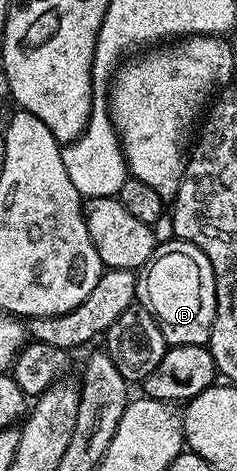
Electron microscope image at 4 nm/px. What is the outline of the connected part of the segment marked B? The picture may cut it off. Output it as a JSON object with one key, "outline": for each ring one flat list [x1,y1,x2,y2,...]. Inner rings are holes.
{"outline":[[176,238,169,243,159,243,157,254,147,264,141,275,141,299,147,310,154,313,155,320,159,323,161,333,167,338,168,344,176,347,210,344,217,309,215,274,213,265,209,265,209,257,205,257,205,253,197,249,197,245,188,243,186,239]]}

